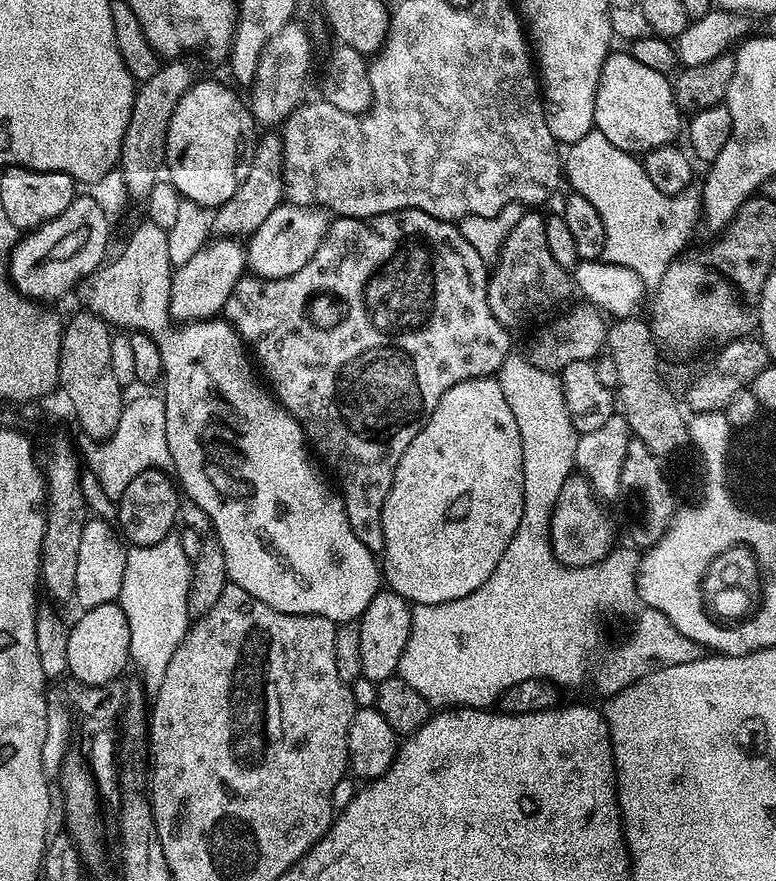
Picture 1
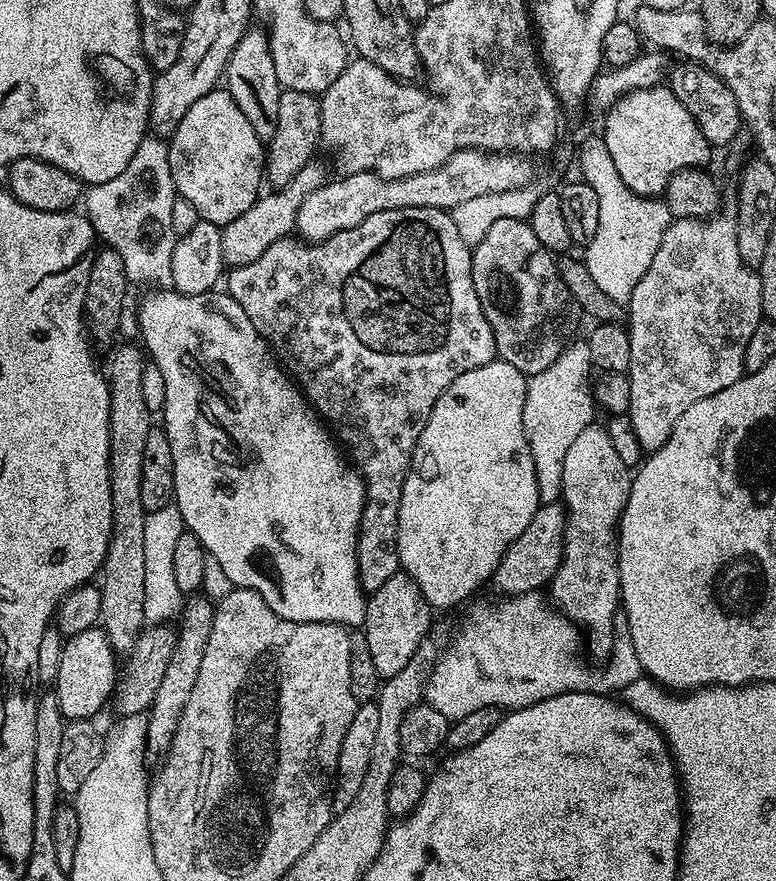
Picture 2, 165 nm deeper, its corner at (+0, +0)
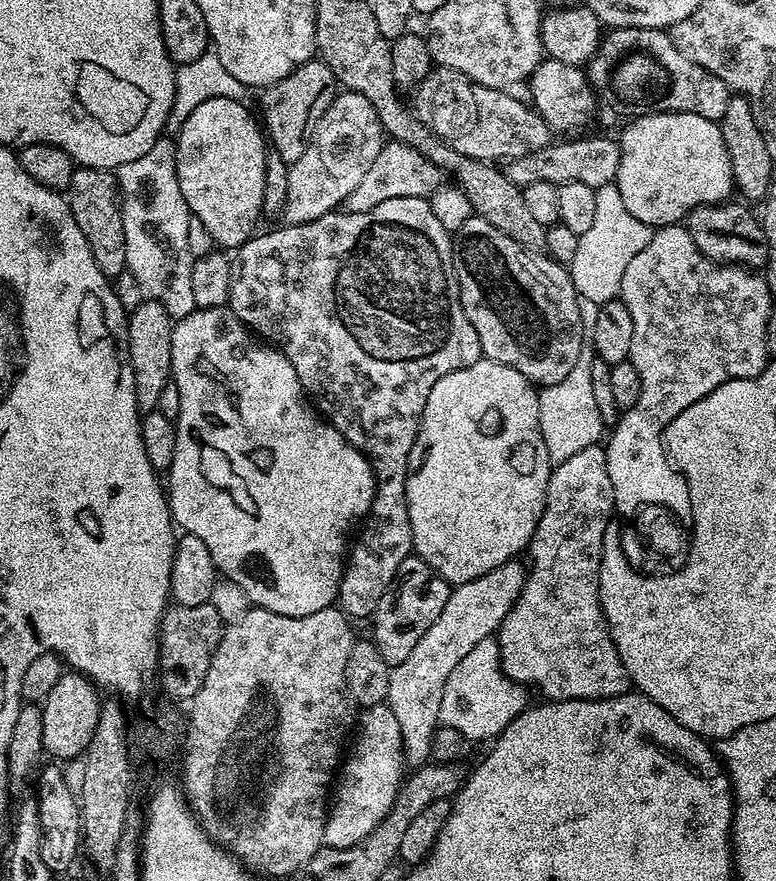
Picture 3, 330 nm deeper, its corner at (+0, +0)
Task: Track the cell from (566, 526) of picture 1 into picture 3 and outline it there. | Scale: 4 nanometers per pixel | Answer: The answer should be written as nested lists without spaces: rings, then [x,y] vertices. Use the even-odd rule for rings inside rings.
[[[519,559],[509,560],[507,564],[474,578],[474,582],[455,585],[442,606],[434,626],[422,634],[418,646],[410,650],[406,662],[395,665],[390,674],[390,690],[386,701],[388,708],[394,710],[394,718],[401,731],[403,763],[415,770],[422,764],[429,763],[432,755],[432,735],[440,724],[442,710],[442,690],[446,690],[446,678],[454,674],[454,666],[478,646],[478,642],[495,637],[499,633],[506,614],[522,594],[525,565]]]

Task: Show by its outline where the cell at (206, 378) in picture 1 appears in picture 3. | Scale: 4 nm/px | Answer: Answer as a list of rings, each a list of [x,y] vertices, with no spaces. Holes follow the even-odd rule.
[[[225,306],[221,308],[199,308],[196,311],[179,317],[173,323],[172,337],[170,338],[170,362],[172,363],[172,379],[171,383],[178,386],[178,418],[175,420],[176,425],[176,445],[174,446],[174,462],[172,467],[166,472],[166,495],[168,497],[168,507],[172,510],[173,521],[184,532],[194,534],[194,538],[202,538],[202,542],[206,542],[206,546],[210,550],[210,558],[214,558],[219,575],[225,580],[233,580],[238,586],[242,586],[242,590],[248,596],[249,601],[257,608],[265,608],[266,610],[274,610],[274,614],[286,614],[287,616],[305,616],[306,614],[314,614],[323,608],[331,608],[337,603],[340,594],[340,579],[344,573],[346,563],[346,549],[350,544],[350,533],[357,527],[358,522],[363,521],[368,515],[370,506],[374,502],[374,494],[376,493],[376,479],[372,473],[372,467],[366,457],[351,444],[346,437],[341,434],[338,429],[329,424],[323,416],[319,415],[311,403],[306,402],[306,393],[304,387],[300,384],[298,374],[294,374],[294,366],[290,366],[290,362],[284,357],[277,348],[273,348],[271,344],[257,338],[253,333],[245,328],[243,322],[232,313],[231,308]]]

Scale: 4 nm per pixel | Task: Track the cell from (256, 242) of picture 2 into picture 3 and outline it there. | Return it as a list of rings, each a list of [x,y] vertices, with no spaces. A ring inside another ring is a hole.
[[[337,91],[330,106],[326,106],[326,114],[318,118],[309,134],[302,158],[288,166],[283,219],[290,224],[301,224],[337,211],[347,201],[350,190],[362,182],[385,142],[386,133],[374,106],[362,94]]]

